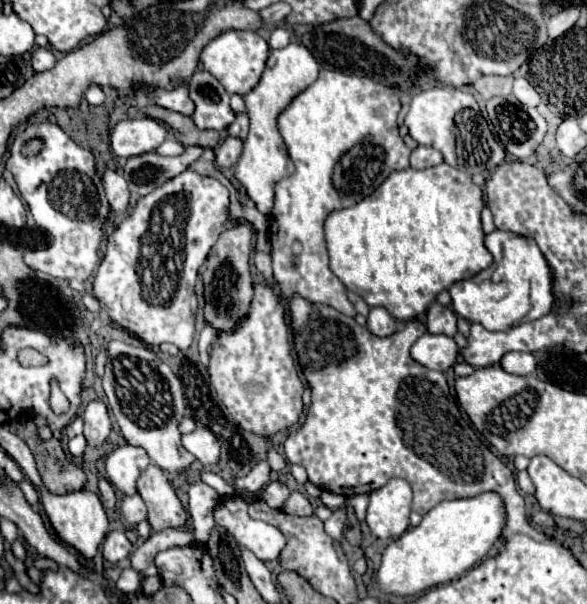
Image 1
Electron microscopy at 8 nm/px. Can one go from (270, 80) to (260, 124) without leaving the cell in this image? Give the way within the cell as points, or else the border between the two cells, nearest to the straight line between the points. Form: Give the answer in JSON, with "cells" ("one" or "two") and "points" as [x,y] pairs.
{"cells":"one","points":[[269,102]]}

